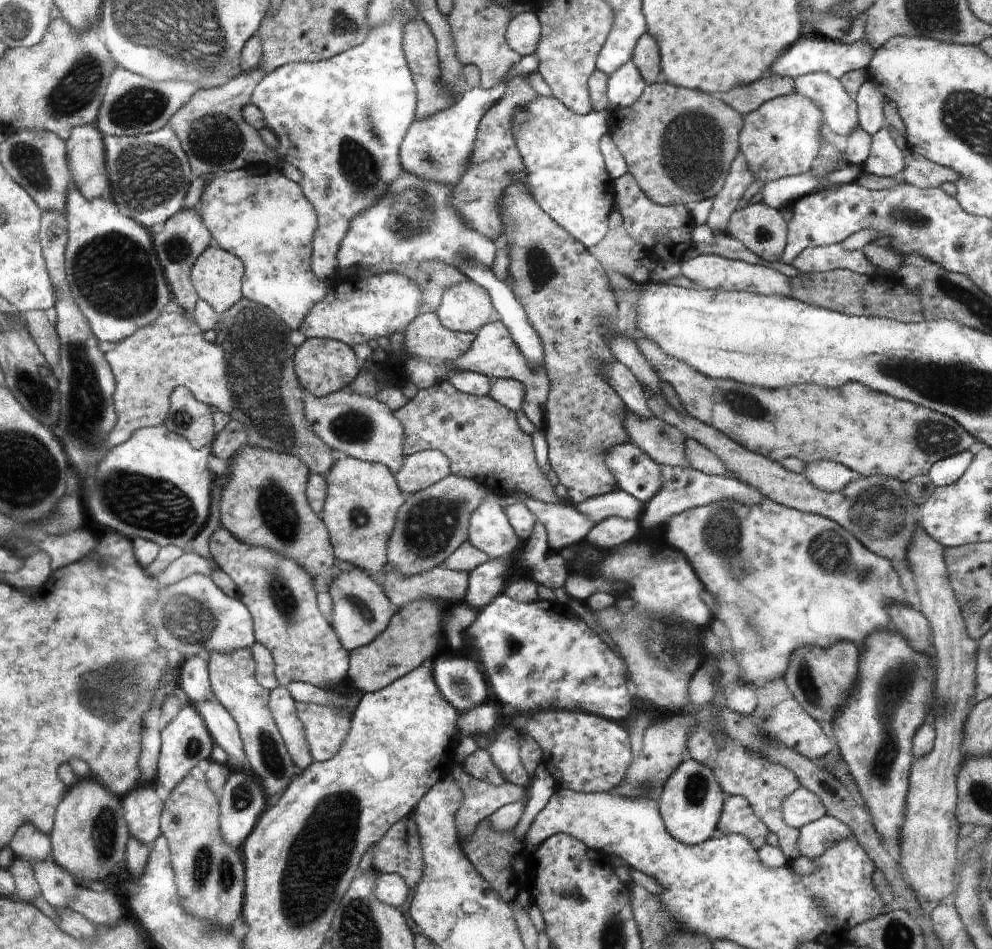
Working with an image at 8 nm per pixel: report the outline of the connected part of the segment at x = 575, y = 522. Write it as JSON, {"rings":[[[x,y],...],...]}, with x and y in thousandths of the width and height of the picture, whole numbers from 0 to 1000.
{"rings":[[[516,521],[504,524],[504,531],[510,537],[512,532],[524,527],[548,553],[555,582],[564,582],[587,572],[600,554],[600,551],[576,529],[556,531]]]}

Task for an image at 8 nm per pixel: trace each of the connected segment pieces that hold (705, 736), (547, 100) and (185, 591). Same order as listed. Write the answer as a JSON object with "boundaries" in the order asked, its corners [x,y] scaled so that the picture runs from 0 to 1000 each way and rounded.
{"boundaries":[[[[704,761],[694,782],[695,797],[715,807],[721,812],[721,819],[729,832],[734,837],[753,841],[758,854],[772,867],[776,876],[785,883],[786,896],[792,901],[794,908],[805,903],[805,874],[797,871],[789,862],[789,845],[807,827],[804,819],[793,807],[781,804],[777,800],[769,800],[758,795],[758,790],[732,777],[727,783],[722,782],[719,773],[711,763]]],[[[544,100],[524,115],[515,129],[519,134],[519,149],[531,176],[535,207],[550,226],[590,260],[603,257],[615,244],[614,228],[620,214],[620,190],[615,188],[604,155],[605,145],[614,139],[614,126],[615,118],[612,116],[597,116],[593,120],[584,121],[560,102]]],[[[198,604],[171,617],[160,616],[158,632],[159,636],[154,635],[149,641],[145,640],[144,648],[149,652],[149,656],[156,660],[156,670],[160,674],[160,680],[168,685],[169,694],[178,704],[183,702],[183,697],[202,686],[209,691],[212,686],[232,687],[246,682],[253,683],[257,679],[255,651],[249,639],[240,628],[228,627],[211,607]]]]}

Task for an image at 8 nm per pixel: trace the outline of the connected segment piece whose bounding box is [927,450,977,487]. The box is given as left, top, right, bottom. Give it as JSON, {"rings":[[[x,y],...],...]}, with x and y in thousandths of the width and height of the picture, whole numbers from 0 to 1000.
{"rings":[[[971,474],[970,477],[943,487],[934,499],[935,504],[940,506],[944,513],[963,509],[975,497],[976,490],[979,489],[984,476]]]}

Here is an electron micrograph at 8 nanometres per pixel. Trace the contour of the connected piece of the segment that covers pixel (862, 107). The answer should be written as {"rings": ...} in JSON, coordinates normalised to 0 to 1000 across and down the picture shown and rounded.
{"rings":[[[873,84],[865,94],[865,99],[862,103],[866,133],[877,143],[884,140],[892,129],[889,118],[891,100],[888,94],[883,86]]]}

